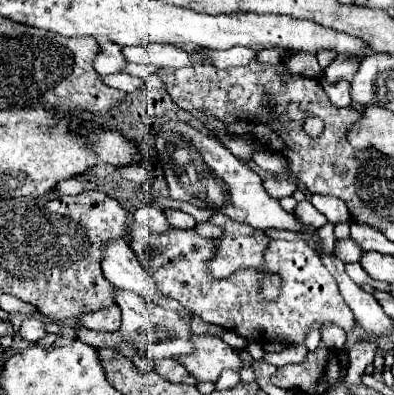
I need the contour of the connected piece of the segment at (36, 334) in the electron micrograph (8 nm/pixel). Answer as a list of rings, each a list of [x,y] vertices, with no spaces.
[[[26,317],[20,325],[20,337],[26,339],[26,341],[38,341],[40,337],[44,337],[46,331],[44,331],[44,323],[40,319],[34,319],[34,317]]]

